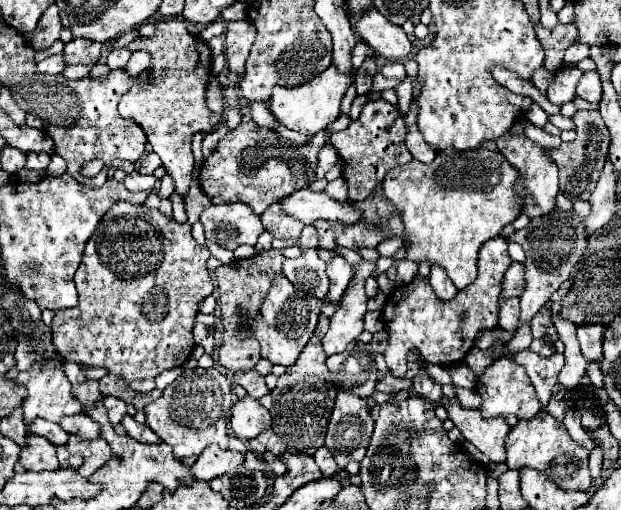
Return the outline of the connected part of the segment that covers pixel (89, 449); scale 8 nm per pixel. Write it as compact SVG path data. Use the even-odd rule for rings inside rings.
M71 434L67 442L67 450L71 450L71 454L83 454L83 466L77 468L77 472L81 472L83 478L91 476L95 470L105 466L107 460L111 458L111 448L103 438L81 440L75 434Z

